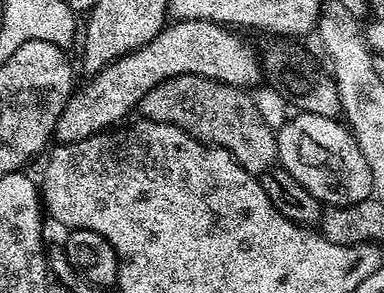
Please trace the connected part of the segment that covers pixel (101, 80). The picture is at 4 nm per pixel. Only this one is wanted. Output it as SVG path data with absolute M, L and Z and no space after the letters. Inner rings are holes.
M177 19L169 22L146 45L142 45L137 51L132 51L128 55L116 59L110 65L106 65L89 78L92 79L89 83L84 83L81 87L79 84L73 90L56 121L55 142L61 144L82 141L86 137L97 135L100 131L107 131L123 124L129 118L127 115L139 108L142 97L146 97L146 93L150 93L150 89L154 89L154 85L179 75L197 75L225 83L231 87L251 88L251 83L261 82L262 63L258 58L258 51L256 53L255 49L238 35L241 34L227 26L211 23L209 19Z

